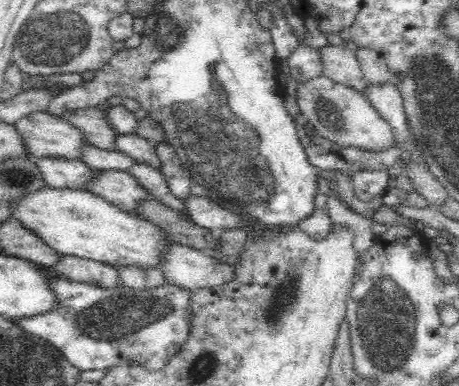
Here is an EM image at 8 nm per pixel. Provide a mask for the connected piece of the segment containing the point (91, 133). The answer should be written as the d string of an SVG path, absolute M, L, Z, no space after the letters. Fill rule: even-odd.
M98 107L65 109L61 117L81 130L85 142L99 148L115 150L115 130L111 128L105 112Z

